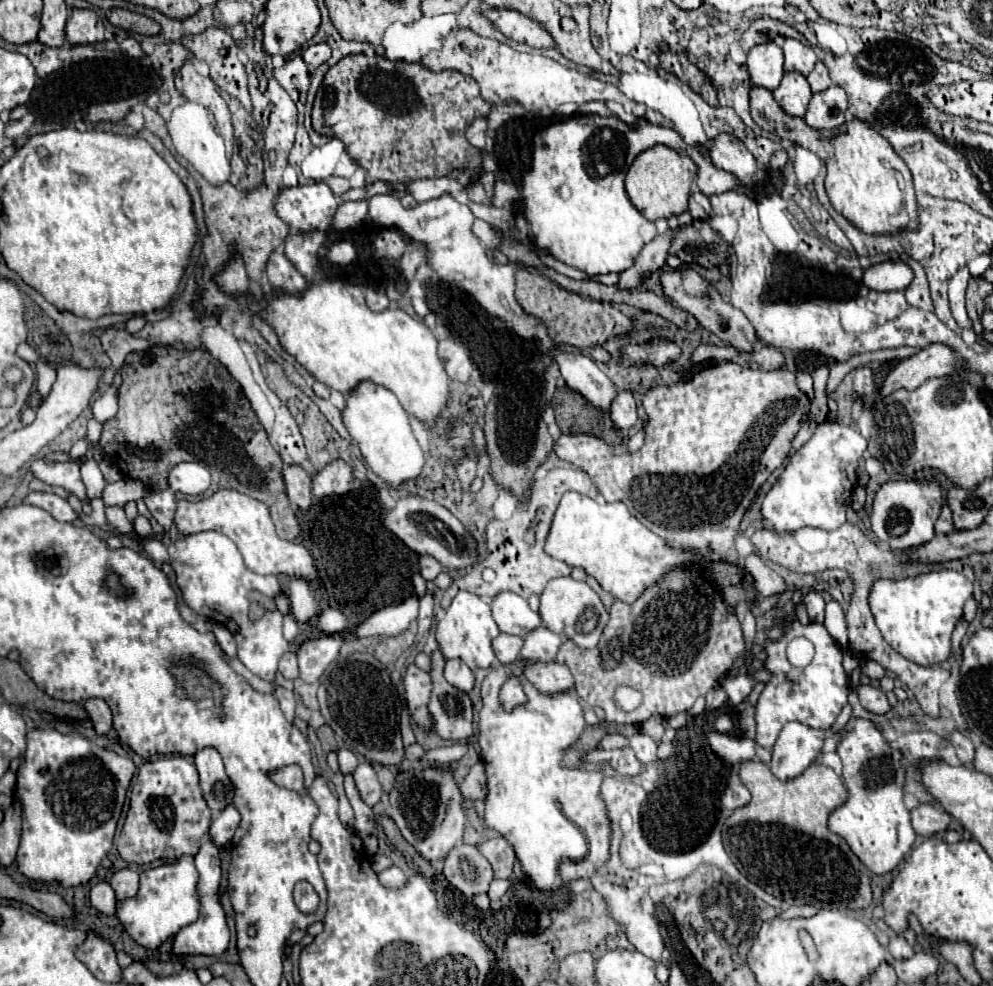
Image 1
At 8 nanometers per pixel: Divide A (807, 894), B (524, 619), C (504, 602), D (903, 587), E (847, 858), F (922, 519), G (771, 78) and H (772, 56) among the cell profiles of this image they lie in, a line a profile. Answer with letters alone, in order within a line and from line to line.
A E
B C
D
F
G H

